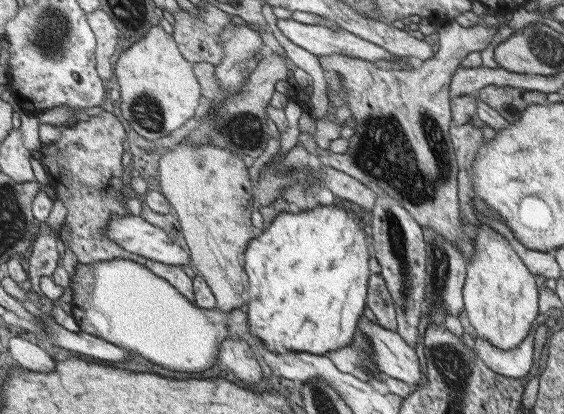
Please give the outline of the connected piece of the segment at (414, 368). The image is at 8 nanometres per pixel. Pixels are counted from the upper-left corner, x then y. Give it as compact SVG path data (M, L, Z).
M363 317L359 332L369 340L379 376L395 378L411 385L419 385L419 381L423 381L415 351L397 331L387 330Z

